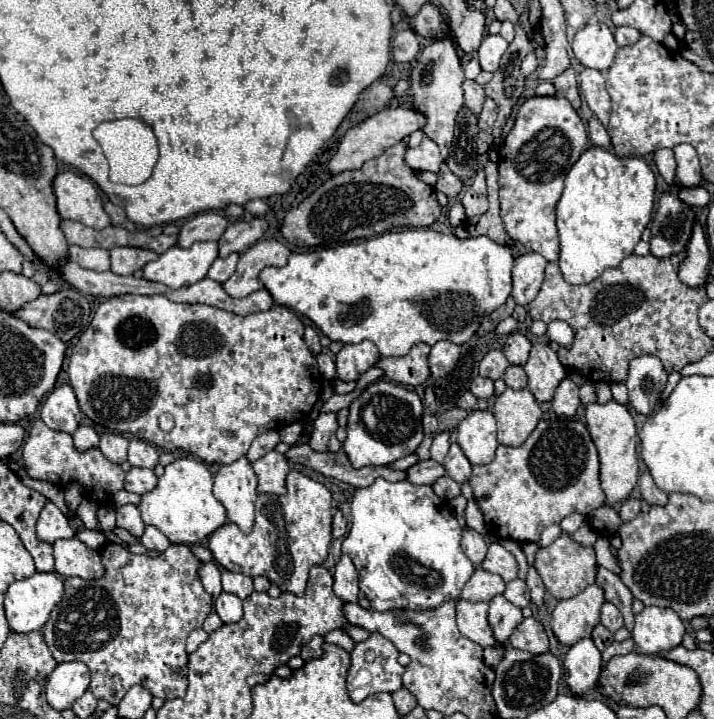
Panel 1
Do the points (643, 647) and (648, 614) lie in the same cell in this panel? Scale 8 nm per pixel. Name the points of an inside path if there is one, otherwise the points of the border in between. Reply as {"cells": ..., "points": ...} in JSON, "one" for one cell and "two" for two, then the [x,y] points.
{"cells":"one","points":[[646,646],[656,638]]}

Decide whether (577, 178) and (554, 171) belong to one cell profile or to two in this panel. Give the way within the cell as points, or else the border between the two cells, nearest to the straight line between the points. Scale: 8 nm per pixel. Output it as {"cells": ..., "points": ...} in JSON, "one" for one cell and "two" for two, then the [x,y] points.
{"cells":"two","points":[[559,256],[560,246],[556,223],[556,205],[562,196],[564,179],[568,171],[570,171],[572,165],[578,161],[580,155],[590,145]]}

